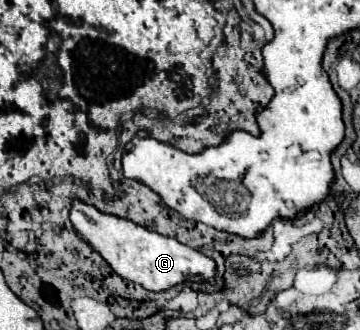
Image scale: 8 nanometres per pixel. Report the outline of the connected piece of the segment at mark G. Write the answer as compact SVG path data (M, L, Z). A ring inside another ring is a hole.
M79 200L73 202L71 222L79 236L89 242L121 278L141 284L145 290L163 292L181 282L211 282L217 274L217 264L199 250L193 250L175 238L151 232L131 220L103 214L95 206Z

